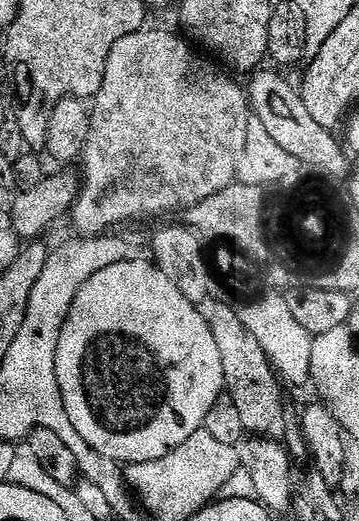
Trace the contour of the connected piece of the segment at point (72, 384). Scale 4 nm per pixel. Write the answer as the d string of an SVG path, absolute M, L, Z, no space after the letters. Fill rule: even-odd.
M127 259L124 263L112 265L96 273L82 285L62 330L61 345L57 349L57 377L69 417L80 437L84 437L84 441L96 453L115 459L119 465L156 461L168 457L170 451L183 447L197 431L205 428L207 417L219 406L226 391L226 374L224 361L220 361L220 345L216 343L207 316L199 308L193 307L188 297L184 297L184 293L180 293L180 289L172 285L170 278L157 265L142 259Z

